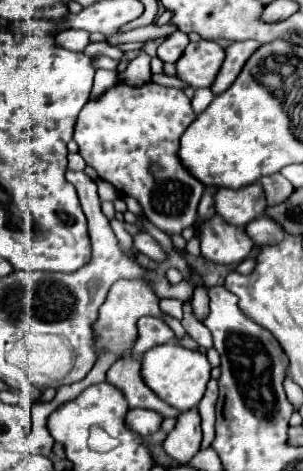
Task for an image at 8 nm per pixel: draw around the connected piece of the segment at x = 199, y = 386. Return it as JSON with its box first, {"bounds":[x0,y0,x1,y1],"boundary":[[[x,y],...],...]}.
{"bounds":[141,342,211,410],"boundary":[[[173,342],[155,346],[141,356],[141,376],[145,384],[169,406],[177,410],[191,410],[203,398],[207,380],[211,378],[211,364],[199,350],[187,350]]]}

